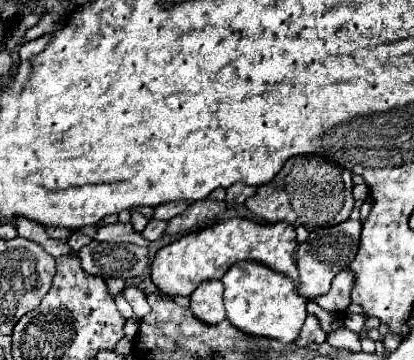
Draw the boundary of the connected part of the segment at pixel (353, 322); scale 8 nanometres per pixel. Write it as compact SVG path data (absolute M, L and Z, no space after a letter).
M348 313L345 317L345 327L353 332L359 333L362 330L365 321L365 316L362 314Z

